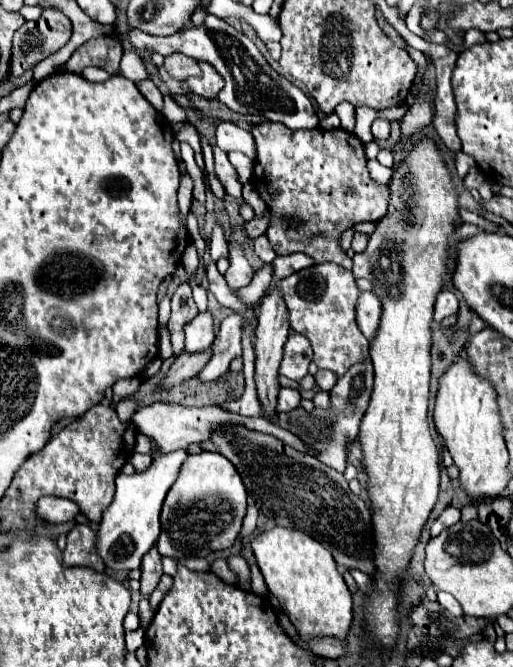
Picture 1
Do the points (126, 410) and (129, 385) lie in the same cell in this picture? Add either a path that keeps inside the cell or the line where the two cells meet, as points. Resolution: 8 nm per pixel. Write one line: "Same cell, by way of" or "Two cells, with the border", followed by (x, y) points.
Two cells, with the border (115, 410), (115, 404), (118, 404), (121, 400), (130, 397)

